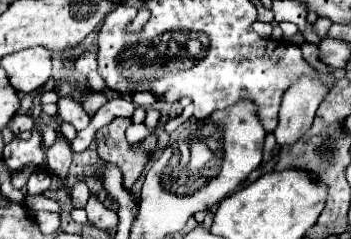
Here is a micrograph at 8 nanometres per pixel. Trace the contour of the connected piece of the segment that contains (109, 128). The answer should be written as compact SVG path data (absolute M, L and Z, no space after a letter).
M117 117L109 125L101 127L95 133L97 141L97 153L103 161L111 161L121 167L125 179L123 187L131 189L139 175L143 173L145 165L149 163L153 151L157 149L157 135L149 135L143 141L139 141L139 147L133 147L125 139L125 131L133 121L127 117Z

